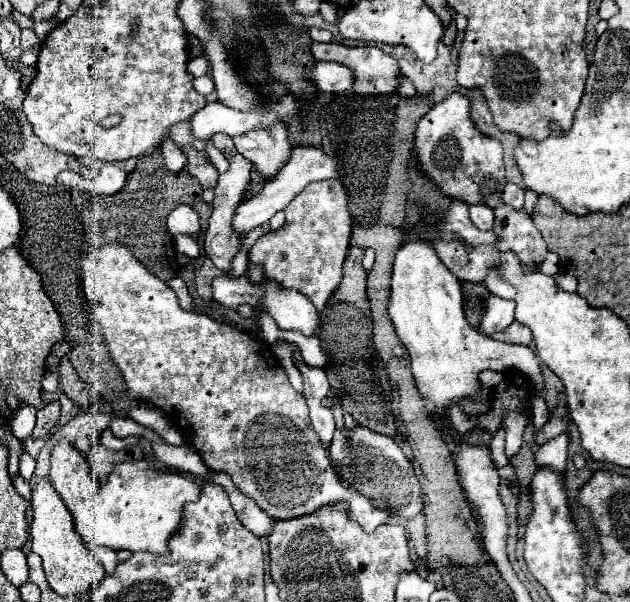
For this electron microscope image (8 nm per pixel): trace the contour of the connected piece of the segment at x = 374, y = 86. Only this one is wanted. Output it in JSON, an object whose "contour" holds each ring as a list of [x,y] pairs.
{"contour":[[[314,42],[310,46],[310,52],[314,56],[314,60],[326,60],[326,62],[338,62],[344,66],[350,66],[352,74],[354,74],[354,84],[352,84],[352,92],[354,94],[396,94],[402,72],[398,62],[382,52],[380,48],[372,48],[372,46],[344,46],[340,42]]]}

